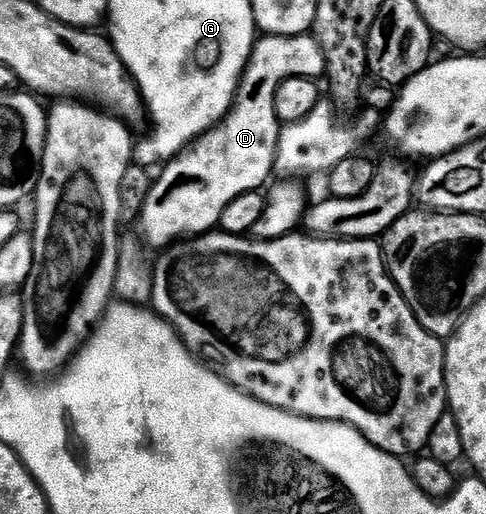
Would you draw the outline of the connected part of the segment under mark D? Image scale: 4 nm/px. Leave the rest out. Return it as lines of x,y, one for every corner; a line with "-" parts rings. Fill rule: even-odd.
263,35
257,41
244,71
232,113
161,169
162,174
151,188
142,208
142,230
147,242
154,248
166,248
182,238
188,237
190,240
203,237
219,227
222,214
238,196
260,190
262,184
273,175
277,144
280,142
282,123
276,112
278,88
286,79
319,79
326,73
327,57
315,35

